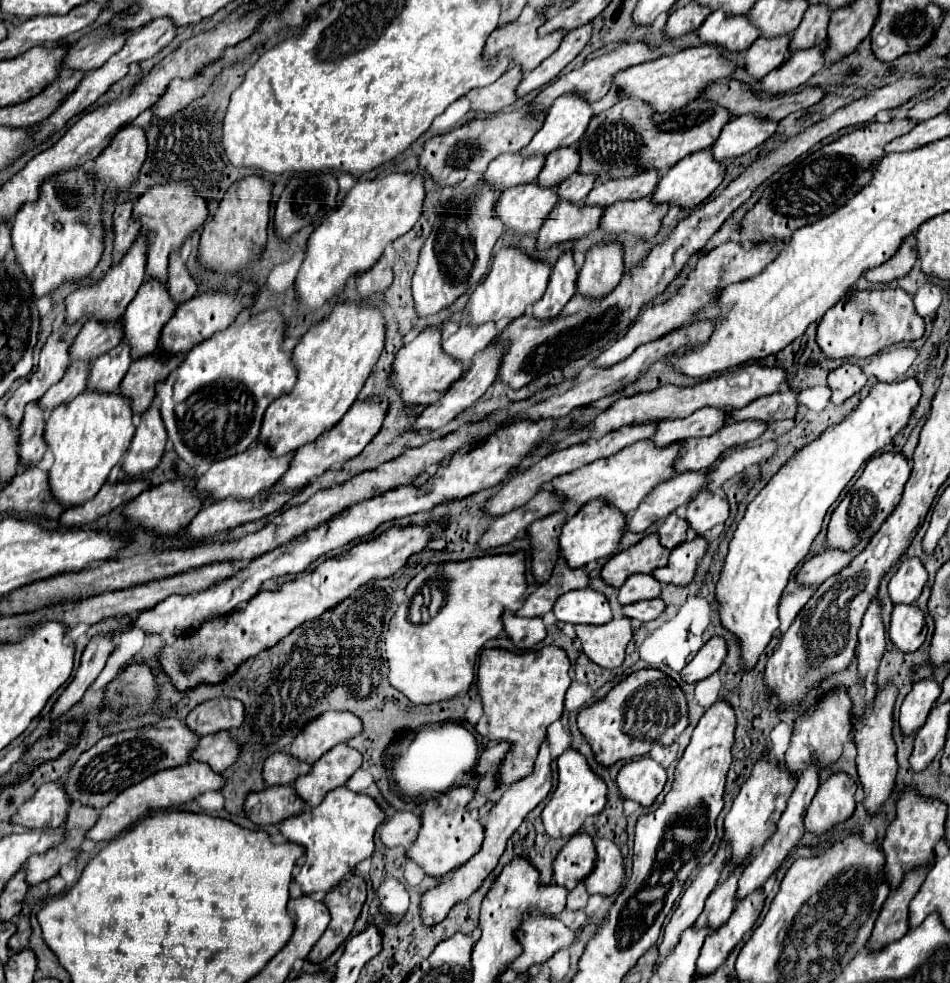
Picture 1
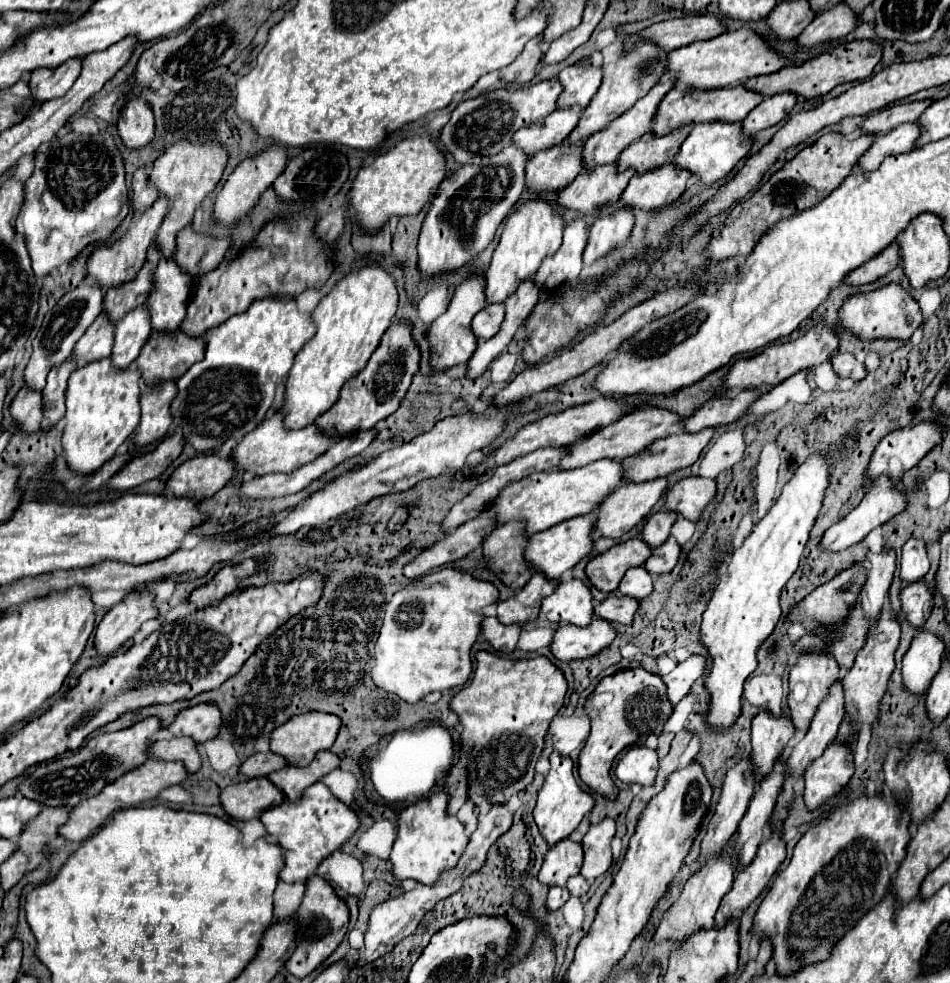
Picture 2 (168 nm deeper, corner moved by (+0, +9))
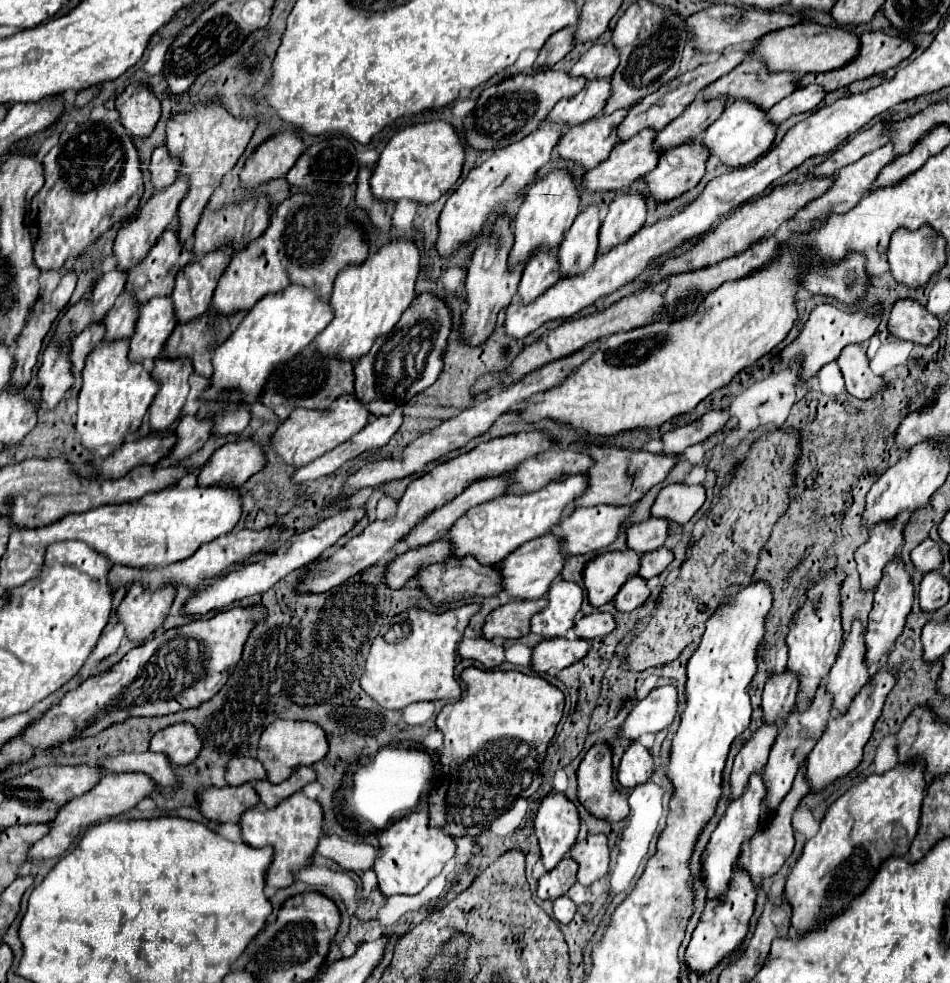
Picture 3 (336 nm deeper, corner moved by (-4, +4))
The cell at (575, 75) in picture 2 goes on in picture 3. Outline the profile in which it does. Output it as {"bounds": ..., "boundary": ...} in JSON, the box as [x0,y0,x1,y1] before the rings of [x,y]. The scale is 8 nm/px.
{"bounds":[572,44,618,80],"boundary":[[[594,44],[588,52],[580,56],[580,60],[572,66],[572,76],[584,76],[586,80],[608,78],[614,74],[618,66],[618,50],[608,44]]]}

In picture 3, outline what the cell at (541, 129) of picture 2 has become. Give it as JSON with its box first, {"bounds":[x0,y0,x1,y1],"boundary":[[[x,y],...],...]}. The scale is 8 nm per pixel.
{"bounds":[548,78,612,126],"boundary":[[[608,78],[590,80],[578,94],[564,98],[558,106],[554,106],[548,120],[562,120],[568,126],[586,122],[588,118],[604,110],[610,94],[612,94],[612,84]]]}

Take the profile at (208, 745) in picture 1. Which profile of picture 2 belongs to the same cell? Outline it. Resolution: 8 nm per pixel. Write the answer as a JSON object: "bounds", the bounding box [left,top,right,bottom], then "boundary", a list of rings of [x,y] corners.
{"bounds":[148,728,202,773],"boundary":[[[167,728],[152,737],[152,745],[148,749],[151,758],[164,761],[184,761],[190,773],[196,773],[202,767],[202,757],[198,751],[198,743],[192,737],[171,737]]]}

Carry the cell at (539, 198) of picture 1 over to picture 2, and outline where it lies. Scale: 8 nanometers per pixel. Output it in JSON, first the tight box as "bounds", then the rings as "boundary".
{"bounds":[526,141,582,195],"boundary":[[[562,141],[560,145],[536,153],[526,161],[526,189],[538,195],[564,189],[574,181],[582,169],[582,143],[570,145]]]}

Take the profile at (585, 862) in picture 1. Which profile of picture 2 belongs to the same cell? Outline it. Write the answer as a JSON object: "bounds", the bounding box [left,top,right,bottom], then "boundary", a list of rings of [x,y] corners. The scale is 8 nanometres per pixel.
{"bounds":[538,837,584,887],"boundary":[[[570,837],[558,841],[544,859],[538,879],[546,885],[566,887],[566,881],[580,871],[584,857],[584,849],[580,841],[572,841]]]}

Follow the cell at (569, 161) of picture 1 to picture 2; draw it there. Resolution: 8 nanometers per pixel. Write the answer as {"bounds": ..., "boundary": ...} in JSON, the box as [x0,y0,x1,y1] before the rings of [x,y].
{"bounds":[568,35,668,145],"boundary":[[[618,35],[610,47],[602,49],[602,55],[604,55],[602,85],[596,97],[590,101],[588,109],[584,109],[584,113],[580,115],[576,129],[568,135],[568,141],[572,141],[574,145],[580,141],[586,141],[600,129],[606,129],[614,119],[618,119],[638,99],[642,99],[660,79],[660,69],[664,69],[664,57],[668,55],[668,51],[662,51],[650,43],[638,43],[632,51],[624,51],[622,41],[624,41],[624,35]]]}

